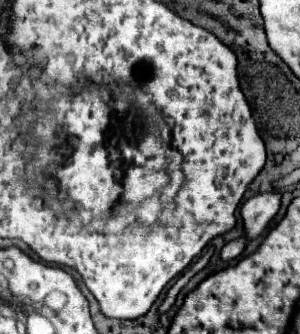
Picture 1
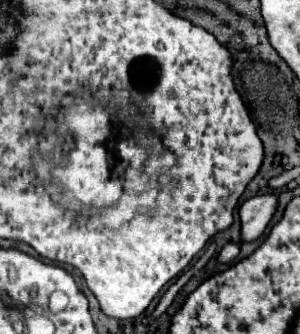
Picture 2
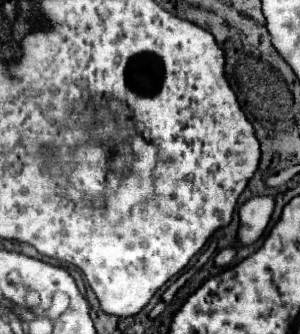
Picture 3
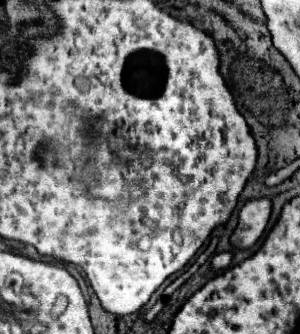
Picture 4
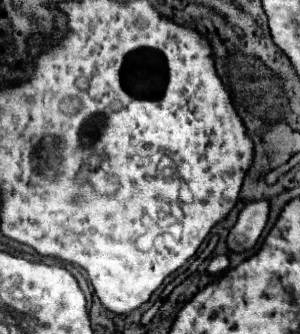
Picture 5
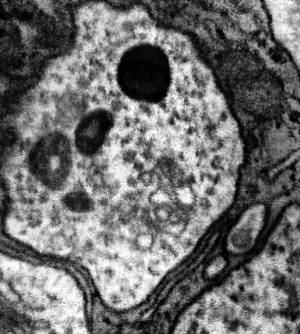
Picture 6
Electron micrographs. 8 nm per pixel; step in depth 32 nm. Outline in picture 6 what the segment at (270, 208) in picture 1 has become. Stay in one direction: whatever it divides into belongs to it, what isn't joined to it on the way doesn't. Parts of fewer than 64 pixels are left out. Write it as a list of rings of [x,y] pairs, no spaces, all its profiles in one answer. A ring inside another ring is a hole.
[[[250,204],[230,226],[224,238],[224,252],[230,256],[244,256],[252,252],[260,232],[264,230],[266,212],[266,204]]]

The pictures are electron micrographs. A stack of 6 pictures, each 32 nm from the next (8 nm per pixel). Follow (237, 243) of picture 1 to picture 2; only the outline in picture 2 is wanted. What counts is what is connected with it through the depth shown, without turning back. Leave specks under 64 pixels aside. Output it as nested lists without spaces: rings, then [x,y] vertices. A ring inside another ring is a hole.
[[[226,244],[222,250],[220,250],[220,254],[218,254],[218,262],[220,264],[228,264],[228,262],[232,262],[236,256],[238,256],[238,252],[240,252],[240,246],[238,244]]]

